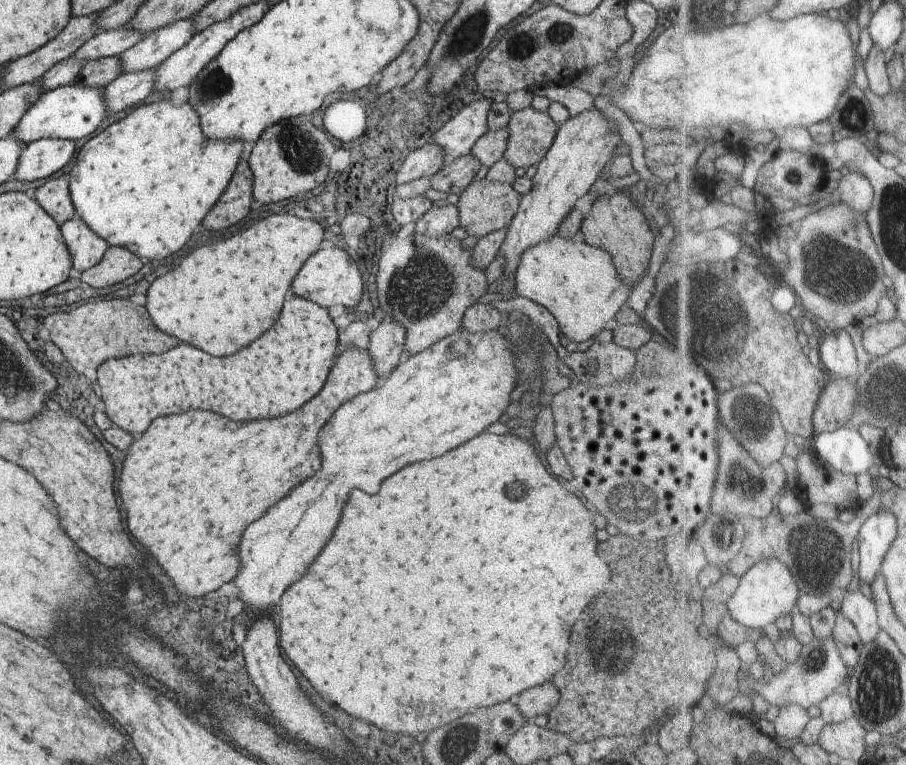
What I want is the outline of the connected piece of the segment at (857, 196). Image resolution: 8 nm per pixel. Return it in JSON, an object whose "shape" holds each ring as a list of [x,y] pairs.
{"shape":[[[847,170],[838,184],[838,192],[842,202],[849,202],[857,212],[871,211],[875,201],[875,188],[871,180],[860,174]]]}

